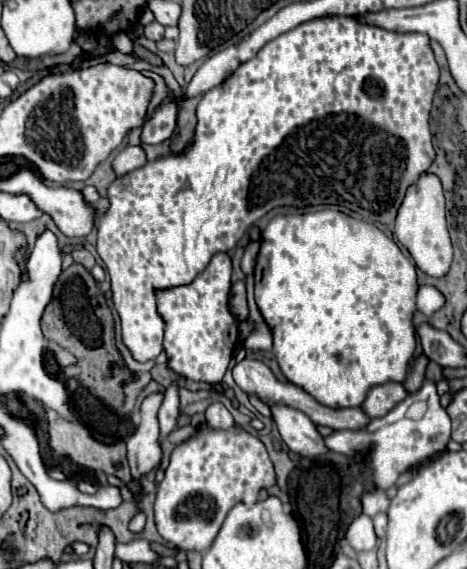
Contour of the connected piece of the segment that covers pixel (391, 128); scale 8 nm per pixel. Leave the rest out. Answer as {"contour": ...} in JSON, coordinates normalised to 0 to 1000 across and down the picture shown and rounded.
{"contour":[[[707,30],[698,33],[672,33],[664,40],[647,40],[630,47],[625,54],[604,58],[595,69],[582,69],[570,76],[535,107],[518,111],[475,149],[450,156],[433,178],[424,181],[420,202],[424,202],[424,223],[420,223],[420,248],[411,258],[403,258],[385,276],[343,276],[321,286],[313,286],[300,297],[287,297],[261,311],[253,311],[231,329],[231,350],[236,364],[231,371],[210,385],[210,448],[227,462],[236,494],[240,494],[240,515],[244,515],[244,540],[261,564],[261,592],[266,606],[283,617],[287,631],[317,634],[334,631],[347,620],[347,592],[351,592],[351,564],[334,550],[334,508],[360,508],[377,501],[407,497],[454,455],[454,448],[471,441],[493,441],[505,434],[505,427],[527,413],[527,406],[565,381],[578,367],[595,360],[621,360],[621,364],[651,364],[651,360],[711,360],[728,367],[745,367],[762,374],[762,381],[788,388],[788,392],[822,392],[835,395],[848,385],[848,374],[857,367],[857,357],[865,350],[865,339],[878,325],[895,318],[895,311],[916,301],[921,286],[929,283],[929,255],[925,255],[925,234],[921,234],[921,188],[925,170],[938,153],[938,111],[929,104],[929,93],[921,86],[916,65],[891,65],[887,58],[848,58],[848,54],[822,54],[818,47],[801,44],[715,44],[715,37],[732,37],[737,30],[715,30],[707,44]]]}

